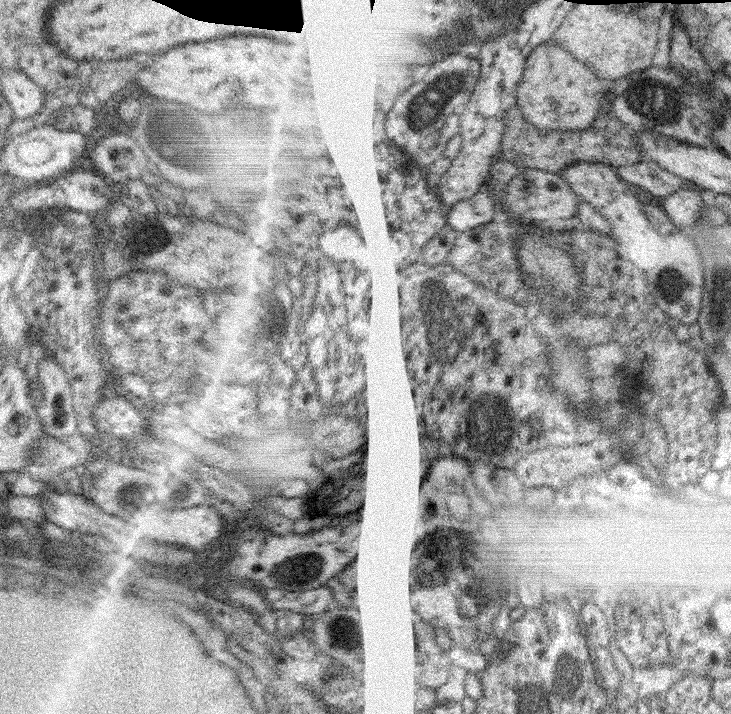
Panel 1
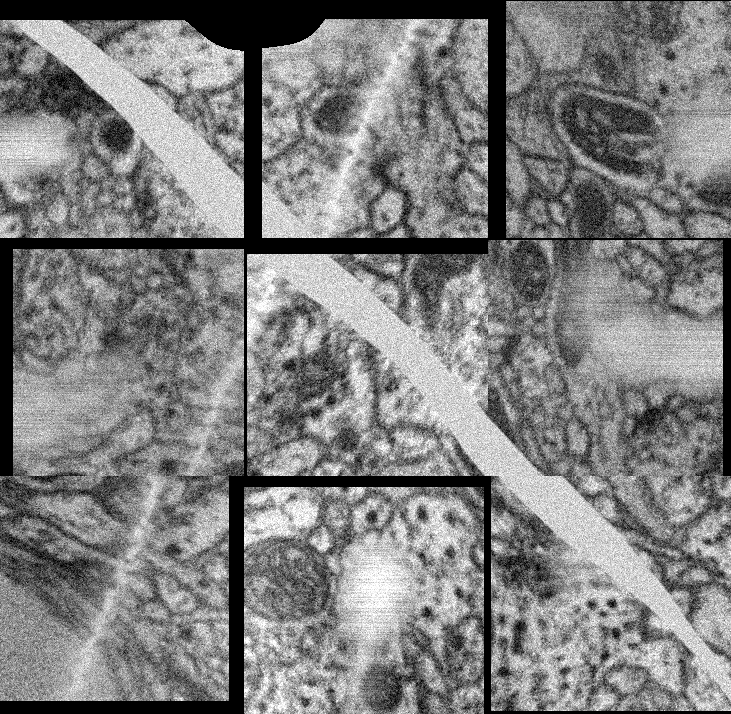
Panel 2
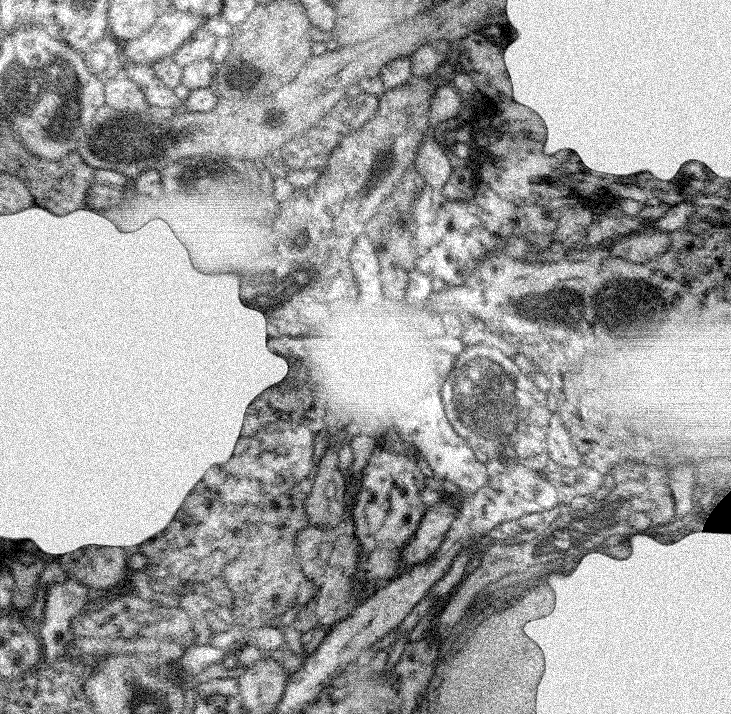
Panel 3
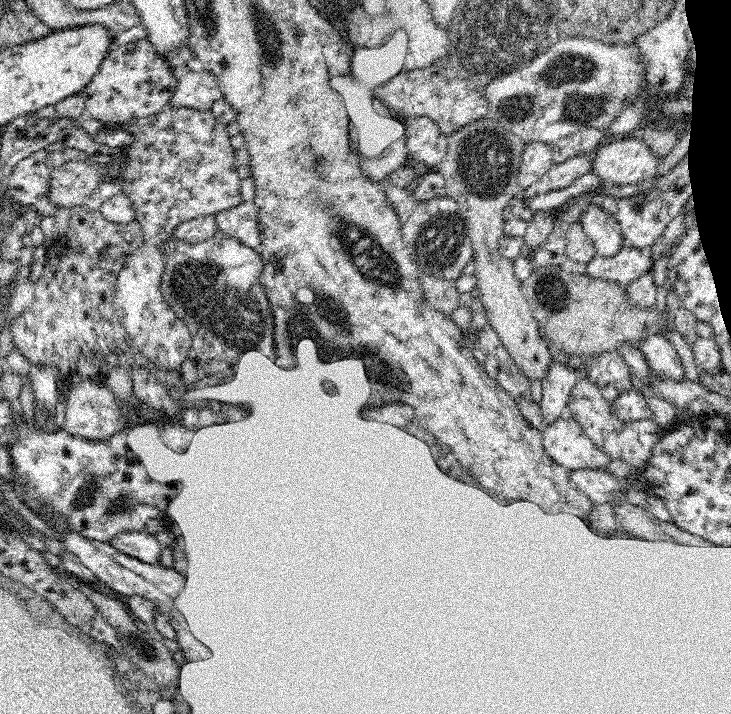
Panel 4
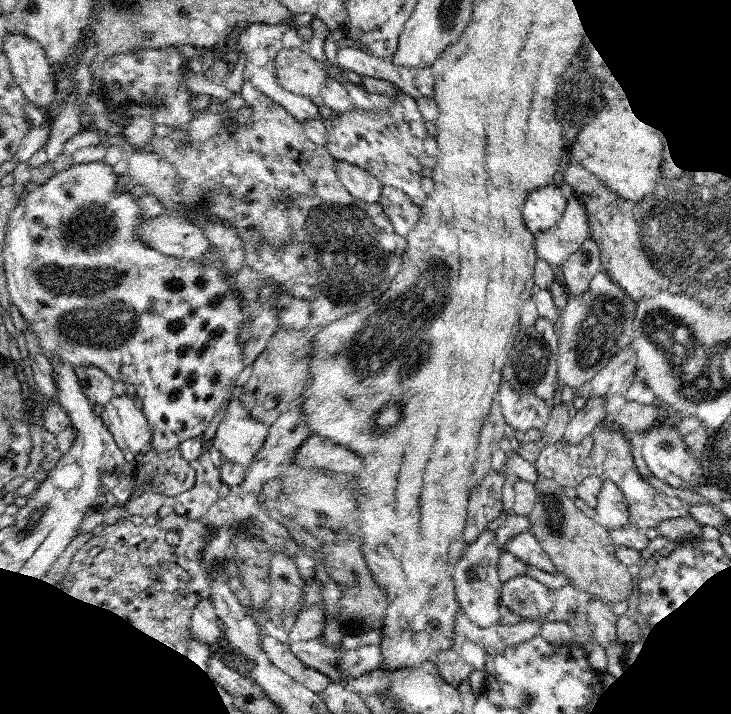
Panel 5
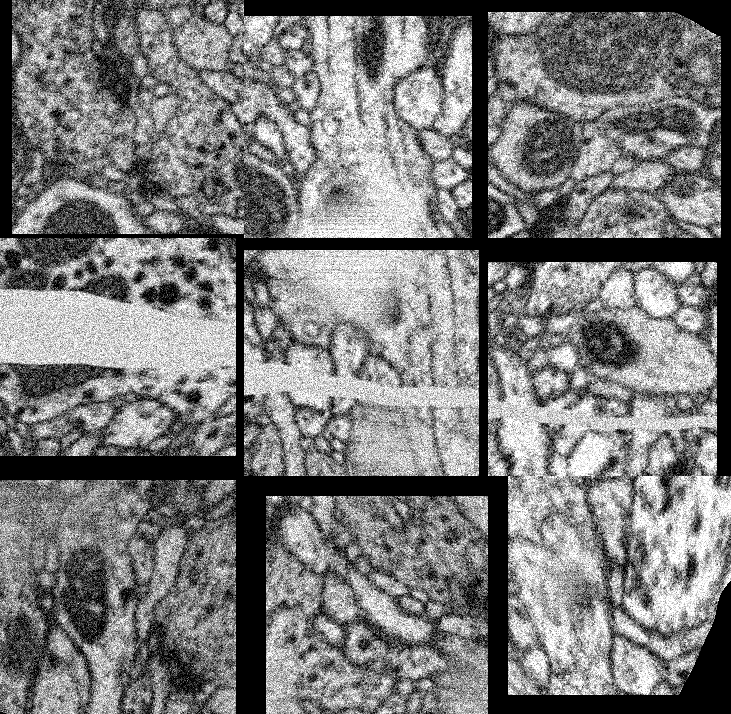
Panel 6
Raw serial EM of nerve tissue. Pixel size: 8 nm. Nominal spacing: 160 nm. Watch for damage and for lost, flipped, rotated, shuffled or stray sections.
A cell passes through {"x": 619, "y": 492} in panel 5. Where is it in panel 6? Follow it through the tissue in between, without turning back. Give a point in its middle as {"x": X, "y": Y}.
{"x": 656, "y": 295}

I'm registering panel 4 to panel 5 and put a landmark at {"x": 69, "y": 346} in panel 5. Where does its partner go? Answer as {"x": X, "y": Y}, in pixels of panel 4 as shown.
{"x": 106, "y": 546}

